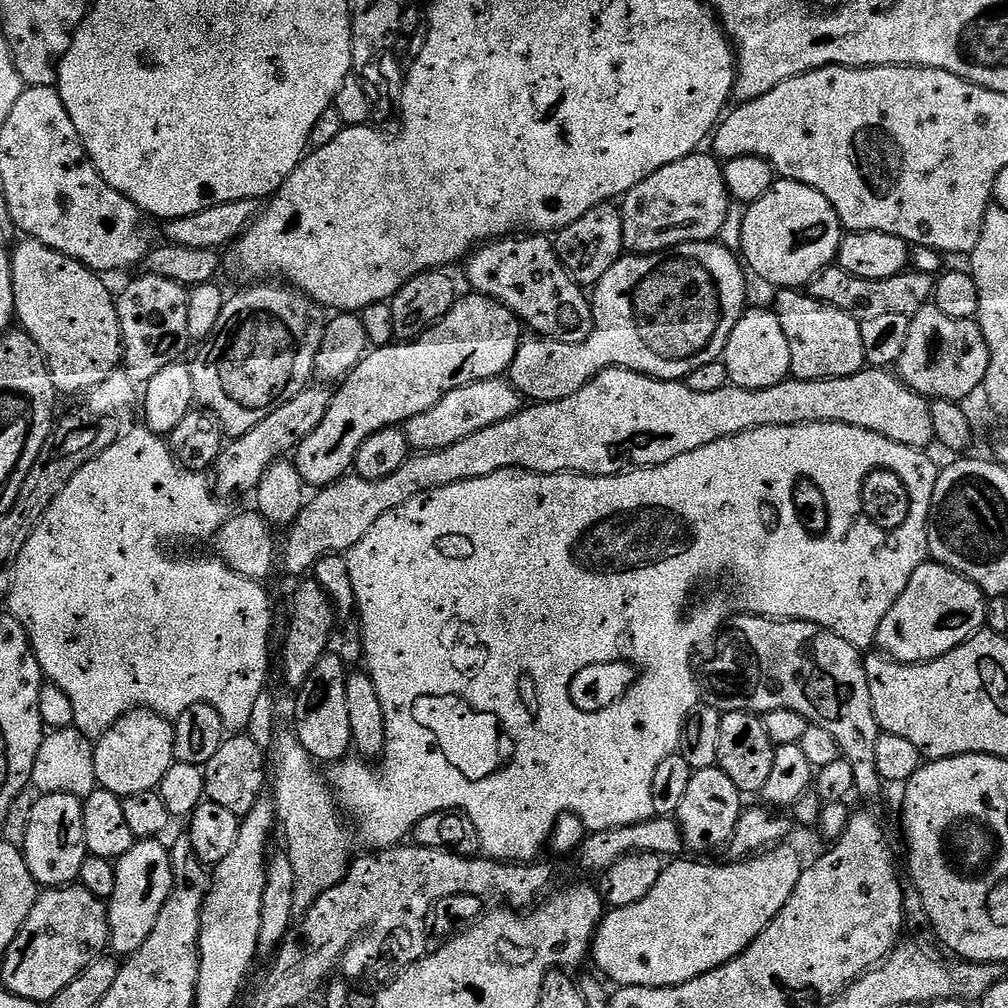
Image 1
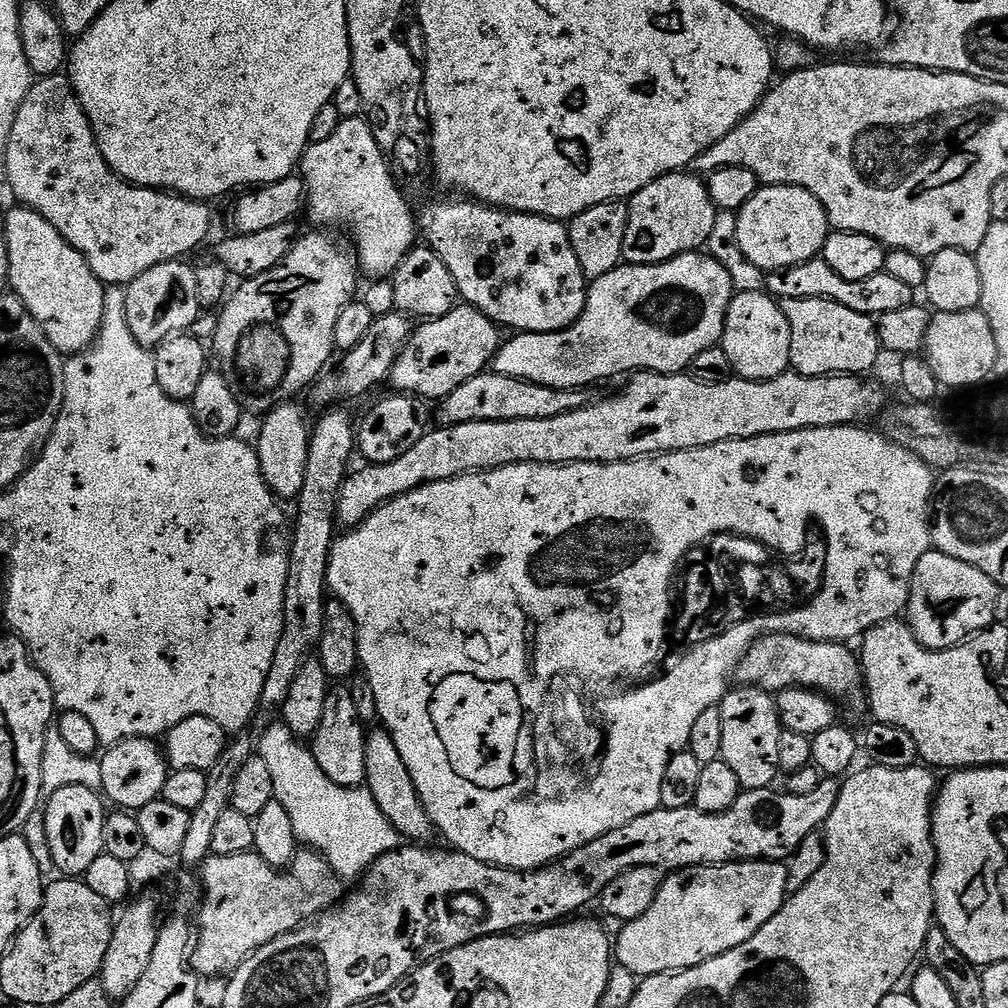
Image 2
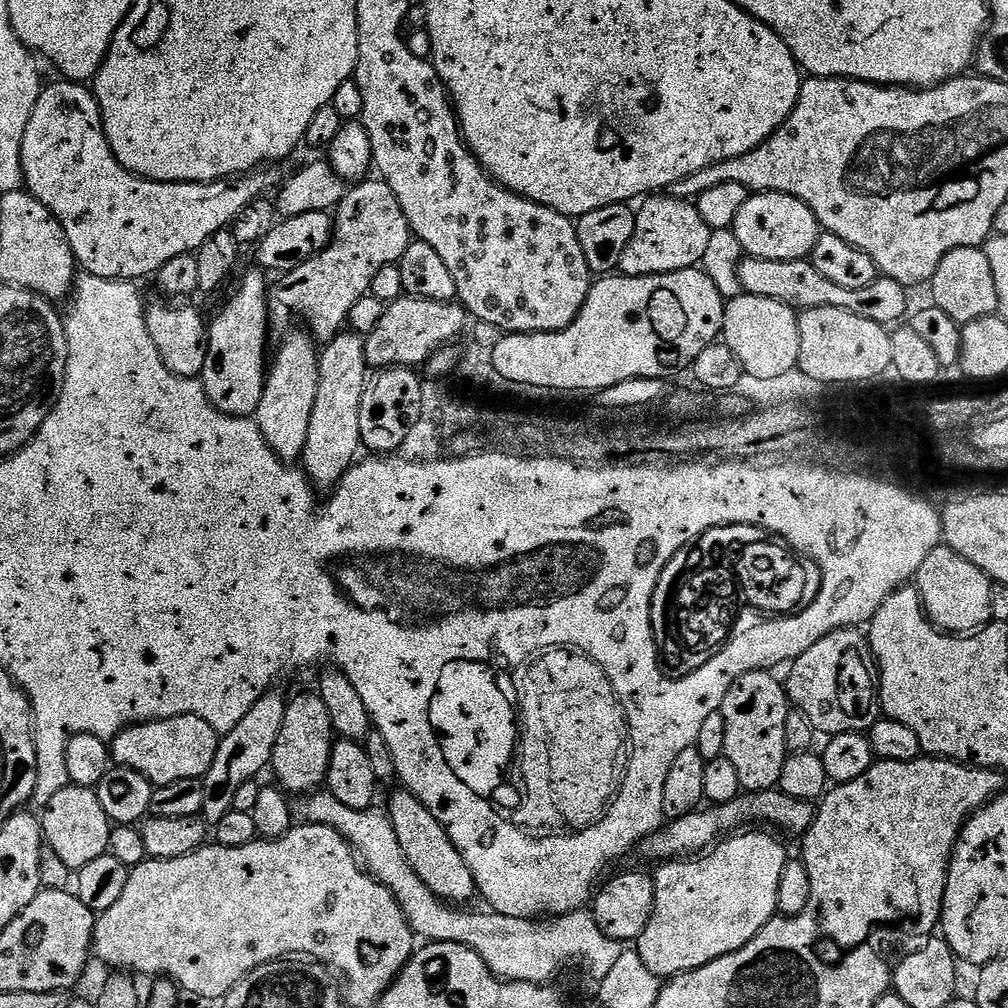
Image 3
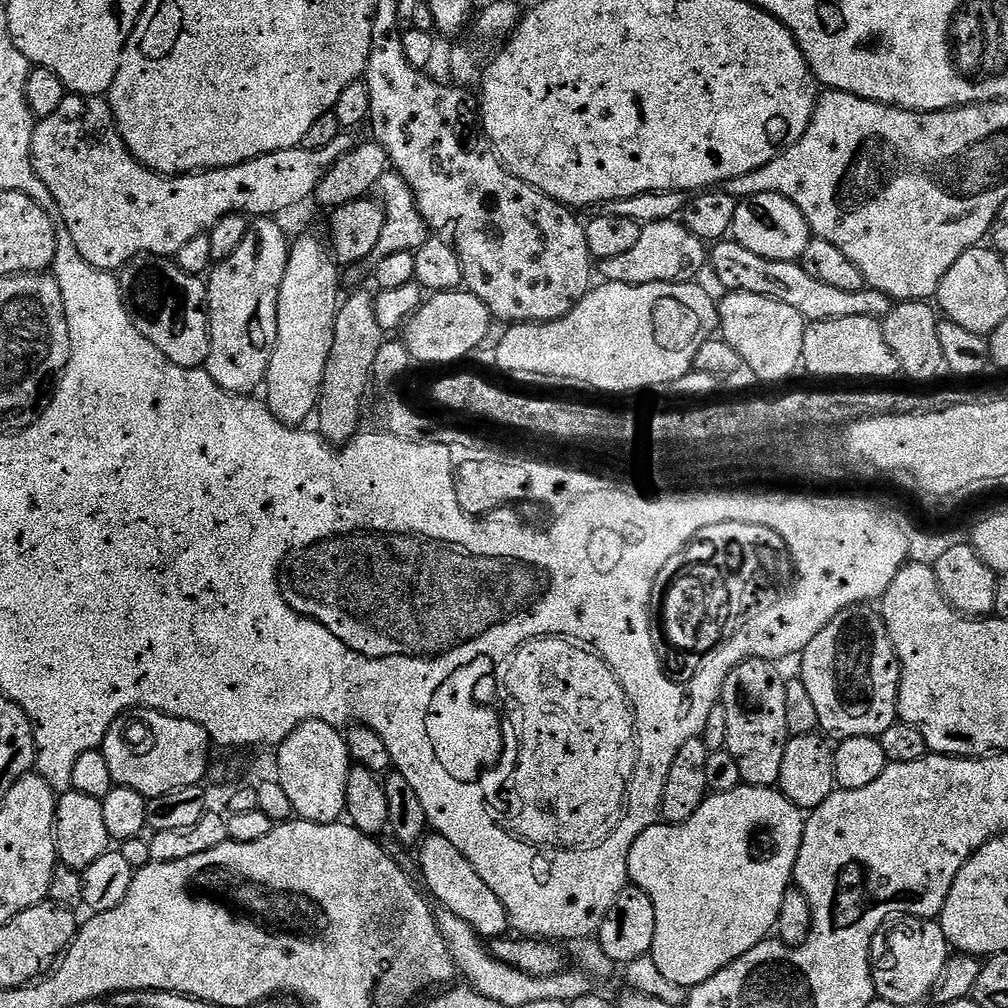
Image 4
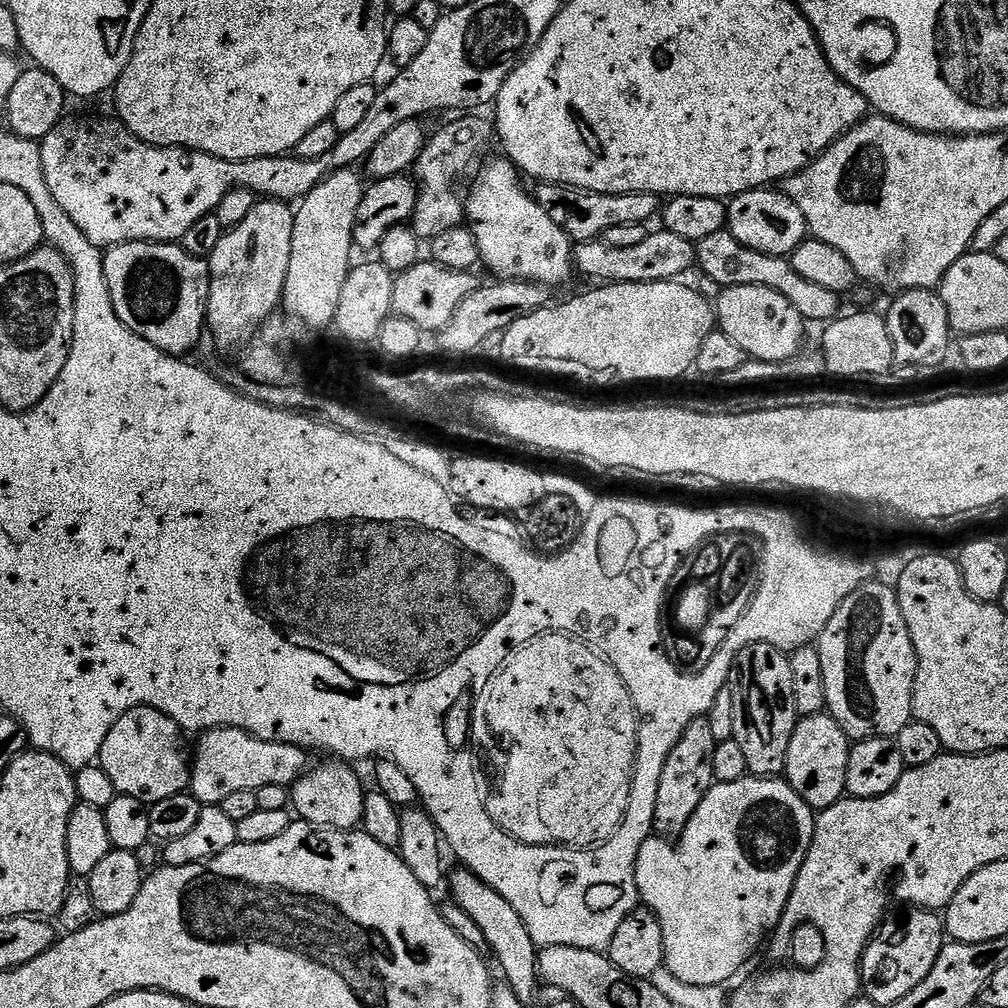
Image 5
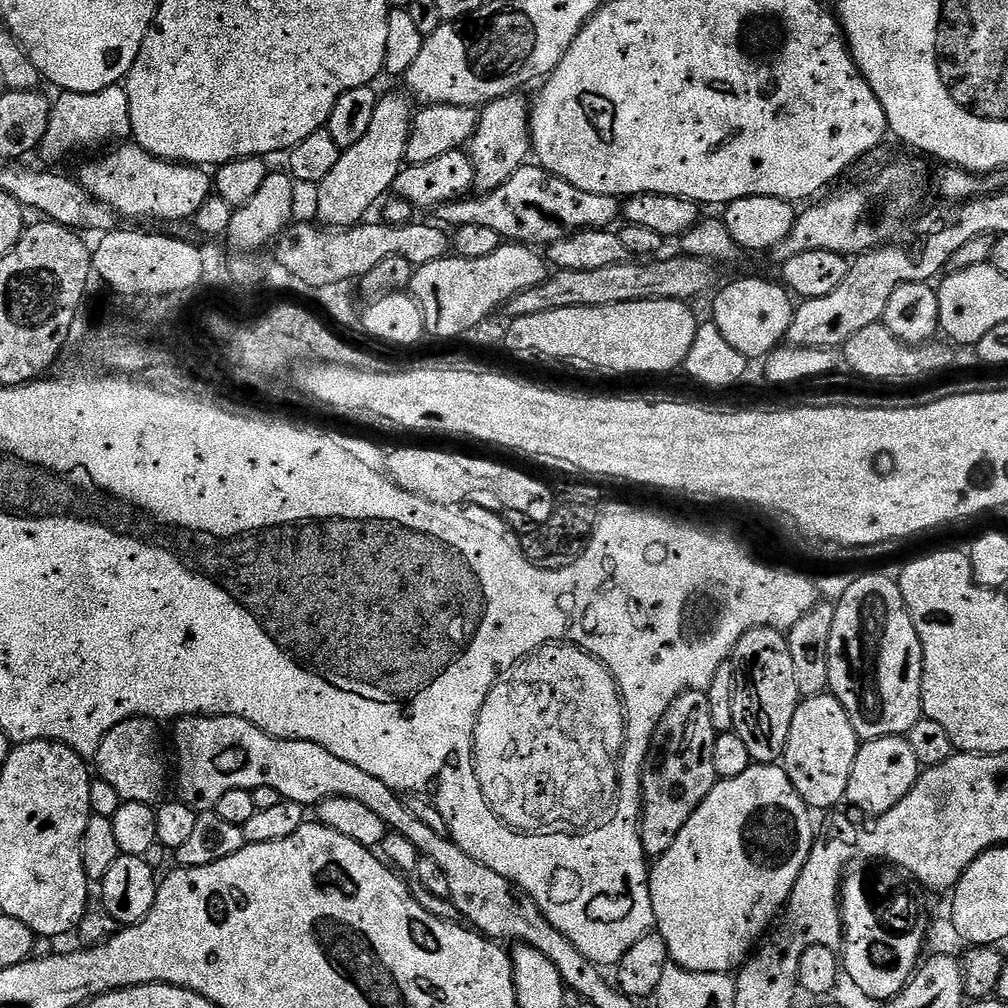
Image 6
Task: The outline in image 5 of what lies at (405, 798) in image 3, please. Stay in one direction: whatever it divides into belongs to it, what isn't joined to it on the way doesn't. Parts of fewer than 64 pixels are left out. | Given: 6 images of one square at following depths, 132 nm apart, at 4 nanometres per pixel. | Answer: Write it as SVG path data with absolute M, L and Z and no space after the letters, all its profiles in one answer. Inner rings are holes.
M460 866L457 869L457 872L453 876L451 873L446 880L447 887L452 887L451 903L462 906L462 910L466 910L470 918L474 918L474 923L482 929L482 934L486 934L488 952L496 955L496 960L504 971L503 979L516 991L522 1003L531 1005L532 995L536 992L536 984L538 985L538 949L530 938L530 930L526 930L522 918L518 918L518 910L514 910L514 906L510 906L510 902L502 898L502 894L490 890L486 882L479 880L467 868Z

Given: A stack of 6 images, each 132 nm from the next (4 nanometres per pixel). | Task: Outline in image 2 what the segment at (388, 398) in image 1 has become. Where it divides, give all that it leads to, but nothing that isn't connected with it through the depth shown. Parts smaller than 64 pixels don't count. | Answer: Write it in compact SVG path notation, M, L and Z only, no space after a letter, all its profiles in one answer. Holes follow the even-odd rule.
M457 306L445 316L421 325L421 328L419 325L413 331L408 345L394 362L390 384L396 387L393 389L397 393L423 398L425 401L443 401L456 387L483 373L495 361L496 351L502 343L501 329L477 308Z

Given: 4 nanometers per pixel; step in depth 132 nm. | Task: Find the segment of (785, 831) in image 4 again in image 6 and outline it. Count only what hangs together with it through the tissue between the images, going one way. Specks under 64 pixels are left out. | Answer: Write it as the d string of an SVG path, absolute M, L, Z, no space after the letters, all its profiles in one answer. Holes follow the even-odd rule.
M753 763L738 778L717 779L702 806L694 810L690 822L674 838L674 846L666 854L655 857L648 874L650 902L656 919L654 928L666 942L675 967L728 974L752 955L781 915L794 890L794 882L798 882L798 874L802 874L802 866L810 858L814 843L811 815L808 803L794 790L794 782L790 782L779 763Z

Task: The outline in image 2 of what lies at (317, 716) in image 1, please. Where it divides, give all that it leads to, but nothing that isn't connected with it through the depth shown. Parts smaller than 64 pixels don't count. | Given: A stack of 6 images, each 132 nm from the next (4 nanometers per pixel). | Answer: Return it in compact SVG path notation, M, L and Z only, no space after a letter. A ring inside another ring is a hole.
M348 686L329 687L322 720L310 738L310 747L318 766L322 766L322 774L326 774L330 782L338 782L343 788L359 788L365 783L366 726L358 718Z

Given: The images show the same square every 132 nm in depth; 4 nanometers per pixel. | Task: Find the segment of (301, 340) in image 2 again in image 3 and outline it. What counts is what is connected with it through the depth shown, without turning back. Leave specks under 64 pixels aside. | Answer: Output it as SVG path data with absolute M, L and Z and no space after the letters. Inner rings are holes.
M365 178L353 183L345 191L342 202L334 210L332 239L332 243L317 256L310 258L305 264L298 265L293 272L281 275L277 279L280 281L271 285L268 293L268 319L273 329L284 327L287 329L288 319L292 316L292 308L297 308L298 311L304 312L305 318L308 319L307 331L317 341L333 340L347 325L348 315L354 302L358 302L358 298L371 293L374 274L378 274L382 266L399 264L414 237L411 226L406 222L406 214L402 214L402 206L398 206L398 198L394 198L394 190L390 190L385 180Z

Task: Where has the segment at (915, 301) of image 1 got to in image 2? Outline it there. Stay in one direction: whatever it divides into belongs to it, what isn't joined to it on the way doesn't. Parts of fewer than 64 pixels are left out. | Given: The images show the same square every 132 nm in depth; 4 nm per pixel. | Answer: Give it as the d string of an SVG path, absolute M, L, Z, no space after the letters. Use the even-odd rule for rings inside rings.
M823 258L808 260L804 264L796 264L793 268L773 272L767 279L767 291L777 301L822 298L833 300L842 306L850 306L850 310L858 310L858 314L873 318L890 314L894 310L906 310L914 302L911 286L902 277L895 276L891 270L874 274L874 278L862 278L862 282L846 282L846 278L838 278L838 274L834 274L834 270L826 266Z

